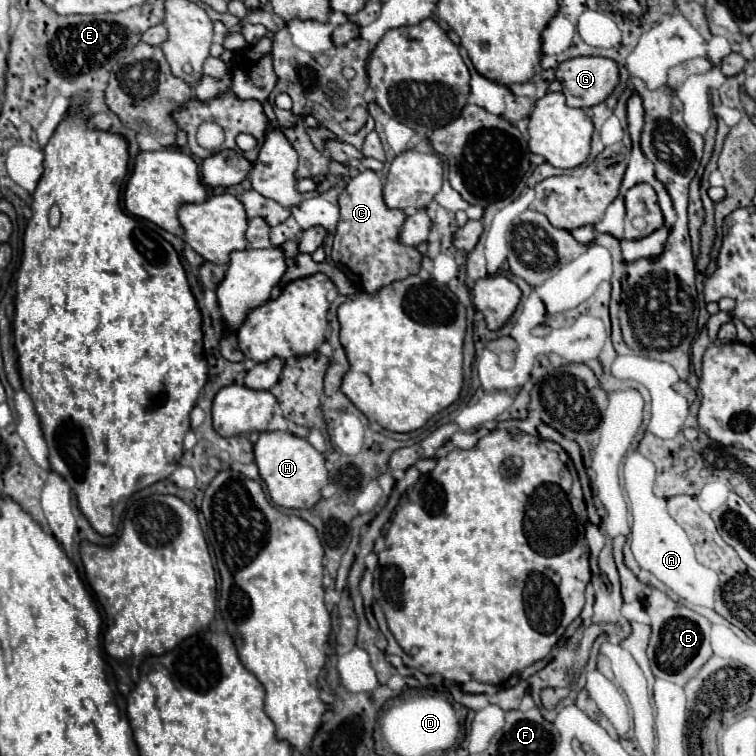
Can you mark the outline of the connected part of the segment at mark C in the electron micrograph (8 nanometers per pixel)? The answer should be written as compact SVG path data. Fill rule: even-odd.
M366 169L348 179L346 189L338 197L338 207L340 221L334 235L332 259L336 265L346 265L352 273L360 275L364 291L374 293L392 281L416 275L420 271L422 255L414 247L398 243L398 231L406 215L400 209L386 207L382 199L382 179L374 171Z

